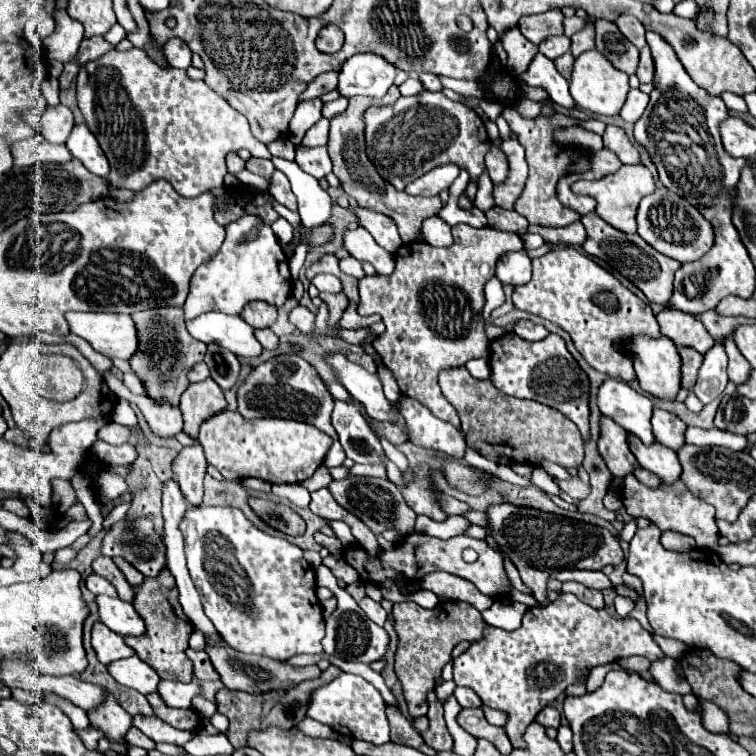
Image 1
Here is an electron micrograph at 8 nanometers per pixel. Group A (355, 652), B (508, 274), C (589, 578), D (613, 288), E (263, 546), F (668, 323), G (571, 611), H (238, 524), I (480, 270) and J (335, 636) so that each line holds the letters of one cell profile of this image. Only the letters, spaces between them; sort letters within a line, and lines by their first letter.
A J
B
C
D
E H
F
G
I

